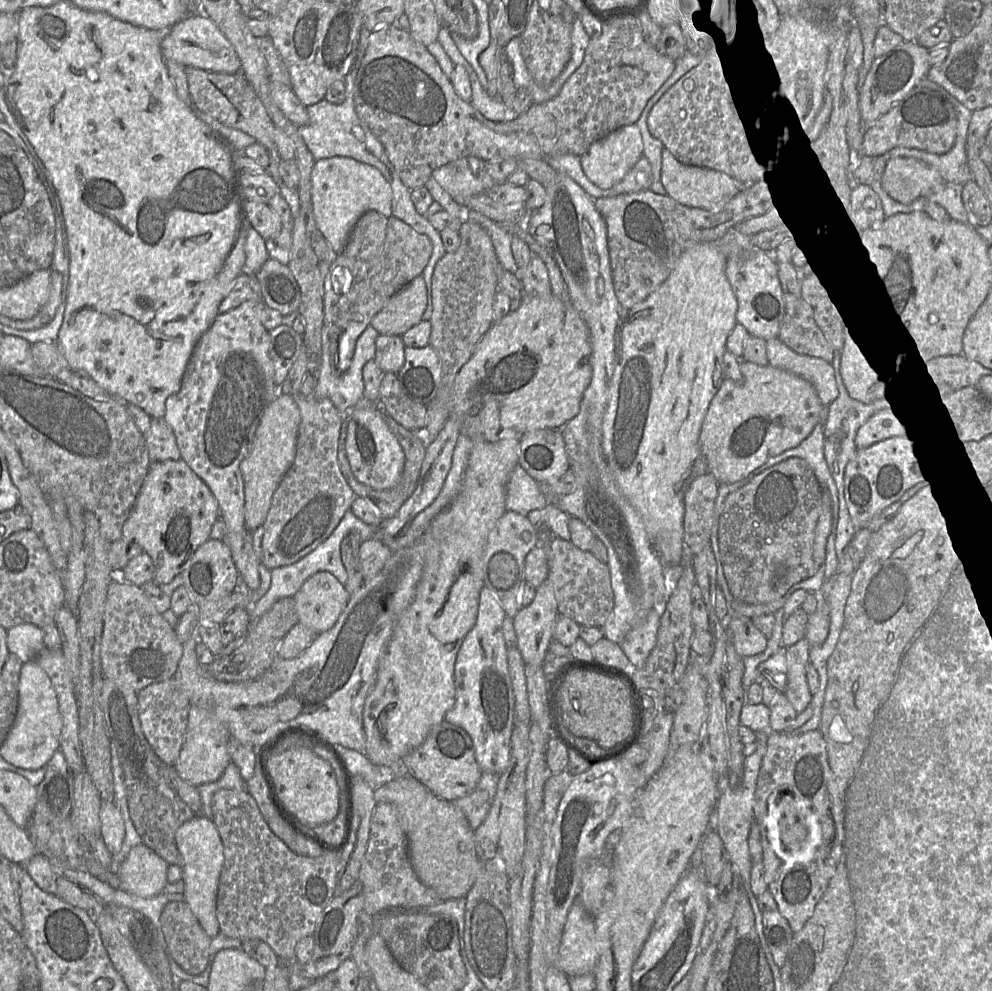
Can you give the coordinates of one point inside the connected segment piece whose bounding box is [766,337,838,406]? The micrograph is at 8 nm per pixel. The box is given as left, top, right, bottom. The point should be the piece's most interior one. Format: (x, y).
(820, 373)

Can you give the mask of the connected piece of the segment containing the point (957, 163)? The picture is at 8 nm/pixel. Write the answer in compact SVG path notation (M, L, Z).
M957 104L957 133L952 148L944 154L935 154L928 151L897 146L890 149L888 157L912 157L934 166L942 175L946 183L964 185L973 179L973 175L967 167L967 155L965 151L967 128L972 112L962 104Z

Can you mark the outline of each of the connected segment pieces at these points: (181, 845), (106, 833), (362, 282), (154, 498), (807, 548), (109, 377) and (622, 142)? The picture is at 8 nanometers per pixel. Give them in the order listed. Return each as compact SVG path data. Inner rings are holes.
M196 814L176 830L175 842L182 858L184 901L190 906L207 935L214 938L220 931L216 905L219 878L224 862L224 847L219 831L212 819L203 814Z
M102 801L100 807L101 836L111 854L120 851L125 837L125 825L114 801Z
M390 216L378 254L367 260L338 254L324 281L323 329L328 337L328 360L339 372L348 370L357 338L397 291L421 275L432 252L430 239L400 219Z
M182 459L164 460L150 463L135 505L122 525L121 535L140 545L143 551L151 557L154 565L152 582L160 585L170 582L182 572L194 551L209 538L218 516L217 501L205 482Z
M800 457L787 458L756 475L748 484L730 493L725 502L719 521L719 547L721 552L724 575L733 597L750 604L766 604L782 598L789 589L812 576L819 570L813 559L813 544L815 528L822 509L822 486L818 482L812 468L806 460Z
M60 1L49 7L34 6L22 9L17 14L17 22L18 46L16 66L9 78L6 80L3 90L8 107L17 124L27 139L31 142L43 162L48 178L50 180L52 179L51 182L53 182L53 186L57 192L62 207L62 229L64 229L66 236L68 259L70 261L66 309L56 343L72 369L83 372L91 377L115 399L119 399L126 404L130 403L140 407L151 418L163 418L166 399L170 395L179 391L186 366L198 340L211 326L213 320L219 314L220 303L230 291L231 283L242 273L242 268L245 264L245 242L248 231L252 228L252 226L244 213L244 203L248 200L245 200L243 194L241 194L241 187L239 185L239 175L241 173L237 170L237 159L239 158L239 155L243 154L243 152L237 151L224 136L198 118L195 114L195 108L191 108L178 98L174 86L168 76L166 61L164 60L161 52L161 40L164 37L166 30L149 30L137 27L130 23L118 20L104 12L83 10L69 1Z
M629 124L594 142L580 157L583 172L602 189L609 189L620 182L643 155L641 132L636 124Z

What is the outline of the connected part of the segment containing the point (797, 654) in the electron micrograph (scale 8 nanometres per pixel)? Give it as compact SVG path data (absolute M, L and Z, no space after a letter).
M803 637L786 649L787 685L784 694L798 714L812 701L806 677L810 648L808 640Z

